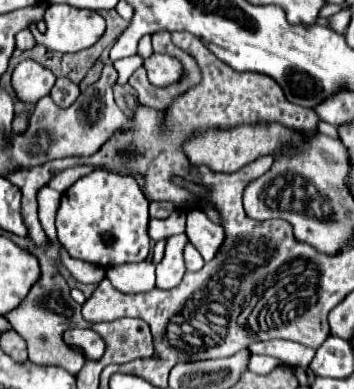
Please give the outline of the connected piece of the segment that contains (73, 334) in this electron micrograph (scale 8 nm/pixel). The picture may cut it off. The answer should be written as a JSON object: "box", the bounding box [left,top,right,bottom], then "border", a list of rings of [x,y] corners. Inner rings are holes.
{"box":[65,328,105,360],"border":[[[77,328],[67,330],[65,342],[73,344],[73,346],[79,346],[85,352],[85,358],[93,358],[93,360],[101,358],[101,354],[105,350],[103,340],[93,330],[77,330]]]}

